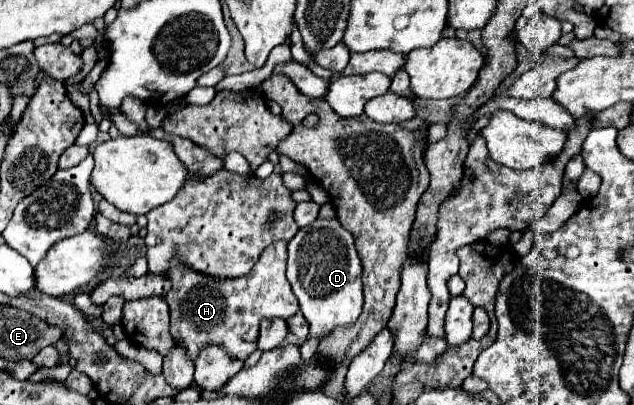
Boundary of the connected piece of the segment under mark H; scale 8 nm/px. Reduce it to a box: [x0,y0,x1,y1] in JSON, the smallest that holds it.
[163,240,299,362]

